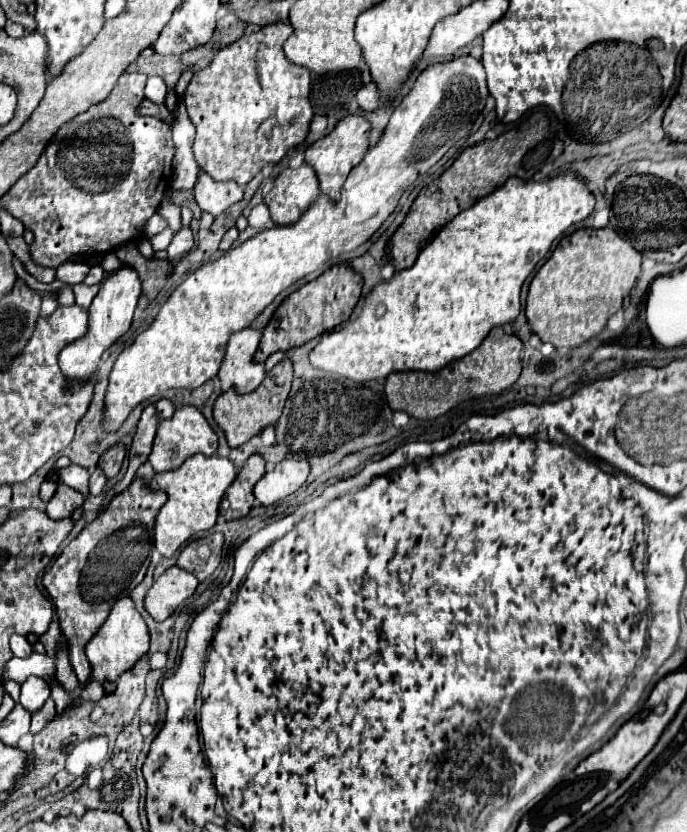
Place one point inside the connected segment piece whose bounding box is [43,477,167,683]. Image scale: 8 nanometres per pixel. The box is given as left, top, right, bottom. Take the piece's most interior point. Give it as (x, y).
(109, 558)

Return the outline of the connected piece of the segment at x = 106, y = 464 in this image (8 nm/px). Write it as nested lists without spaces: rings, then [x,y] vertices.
[[[123,445],[111,447],[111,449],[103,455],[99,467],[103,469],[103,473],[105,473],[107,477],[115,477],[115,475],[121,471],[121,465],[123,465],[125,455],[127,455],[127,453],[125,453],[125,447],[123,447]]]

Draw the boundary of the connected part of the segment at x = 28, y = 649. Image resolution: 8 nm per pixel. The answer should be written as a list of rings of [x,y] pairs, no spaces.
[[[13,635],[13,639],[11,639],[11,651],[13,651],[15,657],[29,657],[33,653],[33,647],[31,647],[31,643],[25,637]]]

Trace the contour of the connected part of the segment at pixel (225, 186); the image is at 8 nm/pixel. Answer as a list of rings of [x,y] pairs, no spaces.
[[[199,173],[193,193],[201,211],[213,217],[219,217],[231,205],[243,199],[243,189],[237,183],[213,183],[213,179],[209,179],[205,173]]]

